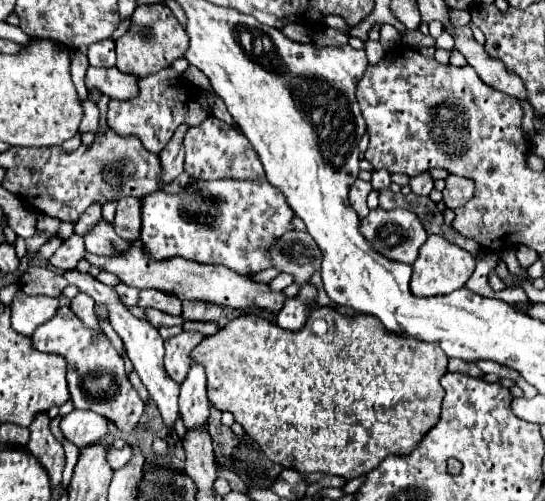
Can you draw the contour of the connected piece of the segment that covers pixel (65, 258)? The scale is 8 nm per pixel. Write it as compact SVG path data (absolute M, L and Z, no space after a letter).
M73 234L69 240L65 240L57 250L55 254L49 258L49 262L67 272L67 270L75 270L77 268L77 262L85 256L85 246L83 246L83 238Z

